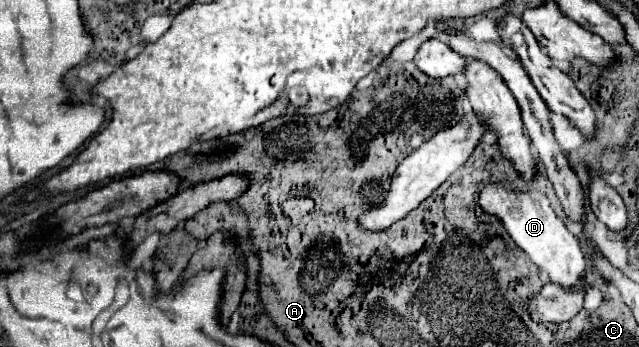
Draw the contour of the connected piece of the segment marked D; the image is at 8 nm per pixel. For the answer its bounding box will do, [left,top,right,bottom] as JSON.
[480,184,586,290]

